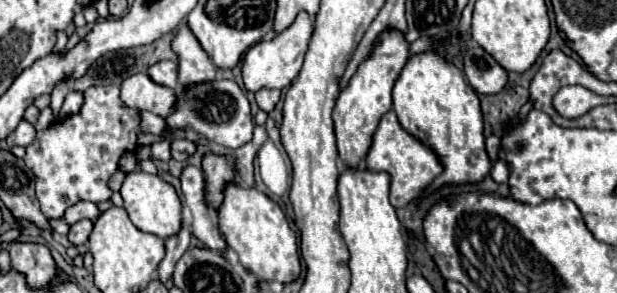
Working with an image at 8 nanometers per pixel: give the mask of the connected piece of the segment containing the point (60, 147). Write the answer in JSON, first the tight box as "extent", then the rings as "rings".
{"extent":[23,85,141,219],"rings":[[[117,85],[89,87],[85,97],[85,105],[77,115],[59,119],[61,123],[39,131],[23,159],[35,175],[37,199],[49,219],[61,219],[65,209],[77,201],[109,201],[111,189],[107,187],[107,179],[117,171],[119,157],[125,151],[135,151],[135,141],[141,135],[139,115],[123,105]]]}

